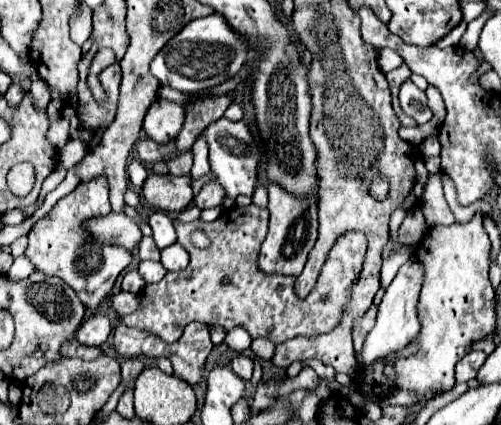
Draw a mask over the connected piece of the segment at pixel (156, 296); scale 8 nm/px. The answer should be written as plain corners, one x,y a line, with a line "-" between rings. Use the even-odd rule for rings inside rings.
257,205
237,207
225,211
217,221
203,223
201,219
191,223
175,221
177,241
187,249
191,261
185,271
167,273
159,283
145,285
141,291
139,309
131,315
121,317
129,327
139,327
151,333
157,333
163,341
175,343
183,329
193,323
221,325
225,331
235,327
247,329
251,339
267,337
273,343
283,343
297,335
319,335
331,331
341,319
341,309
349,301
349,287
363,263
367,249
367,239
360,231
349,231
337,239
331,249
325,269
309,297
301,299
295,295
295,277
285,275
267,275
259,269
257,257
259,247
265,239
269,223
269,211
-
203,229
209,233
211,247
197,249
191,245
189,233

